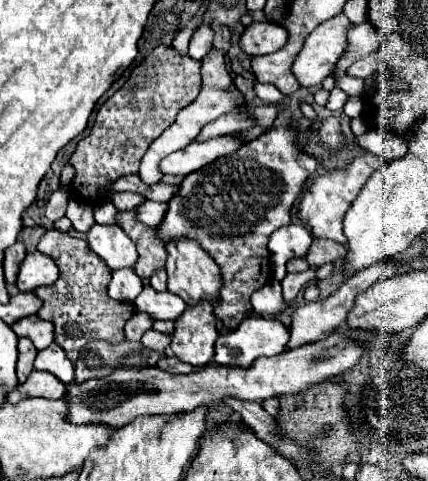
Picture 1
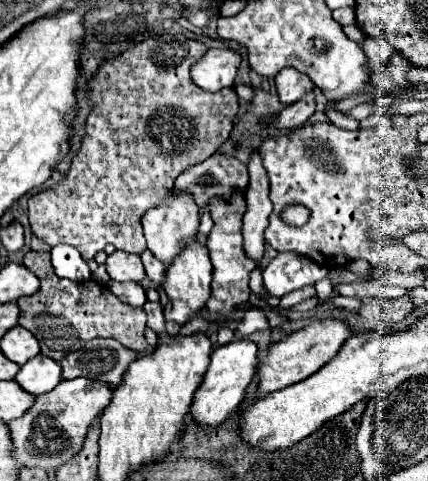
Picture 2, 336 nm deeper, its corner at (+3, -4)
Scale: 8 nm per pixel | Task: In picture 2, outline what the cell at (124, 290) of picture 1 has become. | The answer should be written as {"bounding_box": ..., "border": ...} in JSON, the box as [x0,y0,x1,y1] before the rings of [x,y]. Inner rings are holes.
{"bounding_box":[109,282,147,306],"border":[[[111,282],[109,290],[125,304],[143,306],[147,302],[145,290],[137,282]]]}

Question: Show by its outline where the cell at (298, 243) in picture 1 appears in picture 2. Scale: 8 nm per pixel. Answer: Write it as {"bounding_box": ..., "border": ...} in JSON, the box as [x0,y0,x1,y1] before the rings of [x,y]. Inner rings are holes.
{"bounding_box":[263,252,327,296],"border":[[[279,252],[263,270],[263,286],[271,296],[285,296],[293,290],[315,284],[327,276],[327,268],[297,252]]]}

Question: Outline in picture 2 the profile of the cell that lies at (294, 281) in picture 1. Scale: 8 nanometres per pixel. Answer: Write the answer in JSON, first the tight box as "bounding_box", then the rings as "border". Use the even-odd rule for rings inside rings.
{"bounding_box":[235,308,269,338],"border":[[[249,308],[249,310],[245,310],[243,320],[237,322],[235,336],[237,338],[247,338],[249,334],[265,330],[265,328],[269,328],[269,318],[265,316],[265,312],[261,308]]]}

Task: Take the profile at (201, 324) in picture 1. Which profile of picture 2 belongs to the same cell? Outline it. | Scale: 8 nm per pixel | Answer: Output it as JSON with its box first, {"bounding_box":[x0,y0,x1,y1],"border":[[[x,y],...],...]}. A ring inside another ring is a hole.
{"bounding_box":[163,242,213,326],"border":[[[193,242],[193,246],[189,246],[189,250],[183,250],[177,256],[177,262],[173,262],[173,266],[167,268],[167,276],[163,280],[163,288],[169,296],[169,302],[165,306],[165,318],[175,320],[179,326],[183,326],[195,314],[199,314],[211,296],[211,278],[213,278],[213,266],[209,262],[207,250],[203,244]]]}

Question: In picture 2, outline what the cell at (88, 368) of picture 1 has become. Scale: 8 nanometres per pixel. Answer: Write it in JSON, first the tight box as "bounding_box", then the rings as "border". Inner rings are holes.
{"bounding_box":[61,338,143,386],"border":[[[95,338],[89,340],[81,350],[67,354],[61,360],[63,378],[71,380],[83,376],[119,386],[129,364],[135,362],[139,356],[143,354],[123,346],[113,338]]]}

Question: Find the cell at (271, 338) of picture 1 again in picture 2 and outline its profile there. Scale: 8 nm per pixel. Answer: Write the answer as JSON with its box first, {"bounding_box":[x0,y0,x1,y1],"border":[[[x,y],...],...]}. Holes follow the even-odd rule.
{"bounding_box":[193,340,257,426],"border":[[[233,340],[225,346],[219,346],[211,354],[211,364],[205,374],[205,382],[201,384],[201,390],[197,390],[197,398],[193,398],[193,420],[205,426],[219,426],[243,402],[245,390],[257,374],[257,364],[257,344],[251,340]]]}

